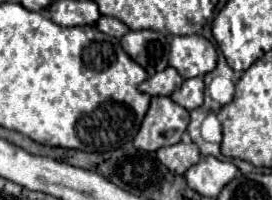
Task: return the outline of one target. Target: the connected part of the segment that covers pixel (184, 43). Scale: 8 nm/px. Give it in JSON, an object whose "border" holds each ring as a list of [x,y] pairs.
{"border":[[[174,36],[170,42],[168,62],[182,78],[204,76],[216,68],[216,48],[204,36]]]}

